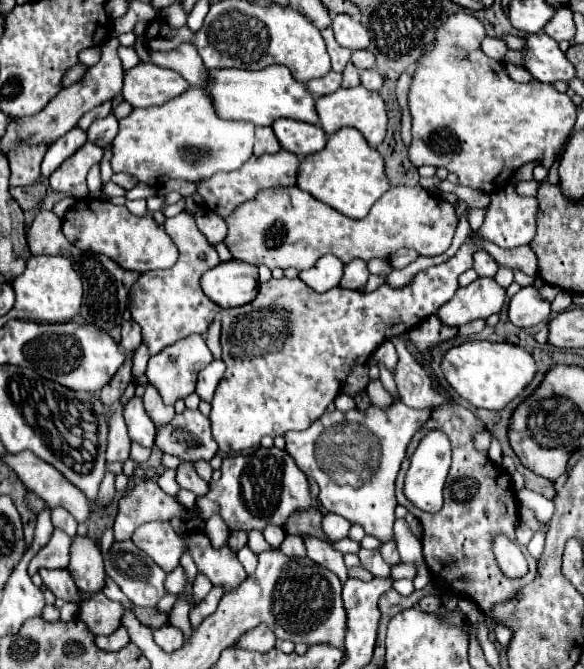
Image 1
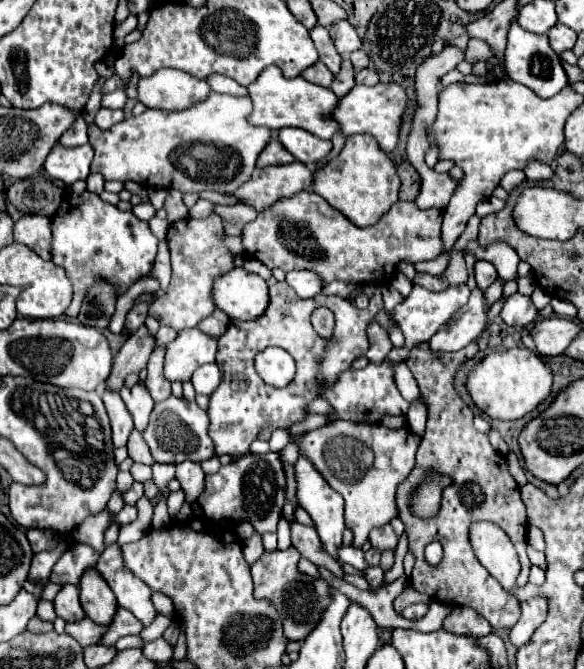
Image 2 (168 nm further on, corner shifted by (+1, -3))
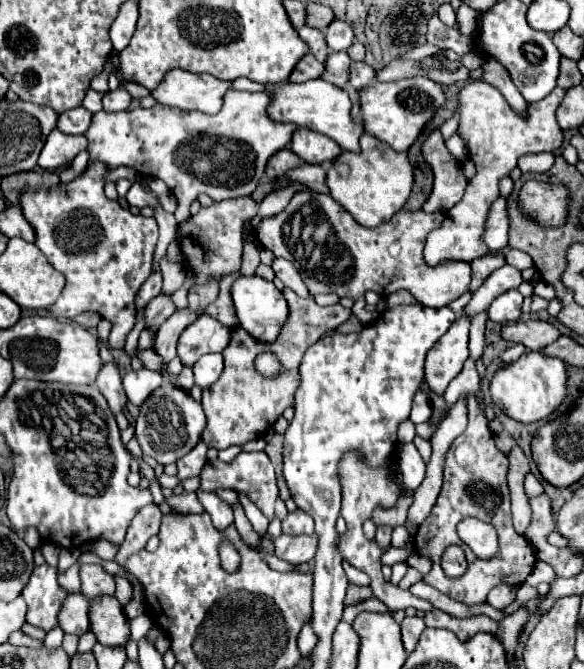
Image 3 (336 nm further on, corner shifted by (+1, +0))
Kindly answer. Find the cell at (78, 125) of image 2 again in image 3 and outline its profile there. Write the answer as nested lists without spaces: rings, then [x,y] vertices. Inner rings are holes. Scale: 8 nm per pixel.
[[[84,107],[70,109],[58,117],[58,129],[66,135],[84,135],[90,127],[90,117],[92,113]]]

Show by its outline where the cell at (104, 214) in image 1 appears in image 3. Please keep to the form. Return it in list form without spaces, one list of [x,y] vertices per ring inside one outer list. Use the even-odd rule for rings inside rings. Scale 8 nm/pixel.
[[[94,163],[90,165],[80,177],[72,183],[60,183],[50,191],[34,191],[26,189],[22,193],[22,211],[24,217],[36,229],[36,247],[46,255],[50,265],[66,275],[66,287],[60,299],[48,309],[54,317],[72,319],[84,311],[98,311],[102,317],[112,321],[112,331],[108,343],[112,349],[124,347],[126,335],[136,325],[136,307],[134,297],[142,283],[152,273],[152,255],[158,241],[158,225],[154,217],[132,215],[128,209],[122,209],[118,201],[110,201],[104,195],[104,181],[102,175],[106,165]]]

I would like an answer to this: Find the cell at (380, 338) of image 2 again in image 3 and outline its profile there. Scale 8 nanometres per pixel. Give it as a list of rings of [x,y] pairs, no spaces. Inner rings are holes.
[[[300,191],[282,213],[260,221],[256,239],[276,257],[284,257],[296,267],[300,265],[298,271],[304,277],[310,295],[336,293],[340,297],[352,297],[356,301],[354,317],[366,325],[378,316],[378,313],[364,309],[366,291],[388,297],[398,289],[406,289],[426,307],[444,307],[468,291],[470,267],[430,267],[422,259],[426,235],[440,227],[442,219],[442,213],[402,209],[390,221],[366,229],[330,195]],[[310,207],[314,209],[310,211]]]

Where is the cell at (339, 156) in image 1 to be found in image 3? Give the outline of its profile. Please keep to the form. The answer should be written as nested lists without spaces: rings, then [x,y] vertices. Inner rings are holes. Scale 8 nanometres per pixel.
[[[374,135],[360,137],[360,153],[342,151],[328,169],[326,185],[330,197],[338,201],[360,225],[376,227],[398,213],[412,191],[412,165],[406,153],[396,153]]]

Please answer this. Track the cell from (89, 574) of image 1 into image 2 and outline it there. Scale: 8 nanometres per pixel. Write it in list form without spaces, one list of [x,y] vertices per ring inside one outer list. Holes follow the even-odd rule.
[[[94,570],[86,572],[86,576],[82,576],[80,604],[86,612],[86,616],[100,626],[110,626],[114,620],[116,608],[118,608],[118,604],[114,600],[114,592],[110,592],[110,588],[106,588],[106,582]]]

